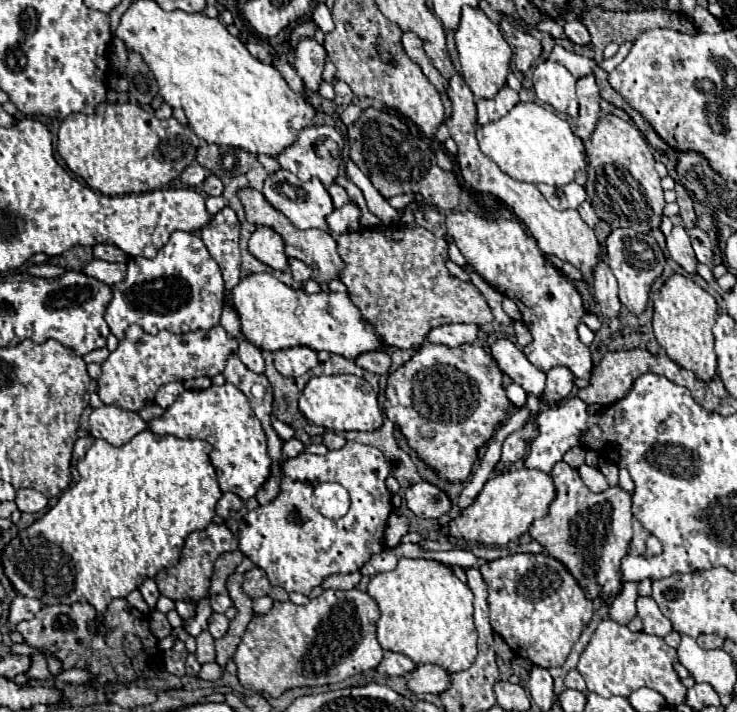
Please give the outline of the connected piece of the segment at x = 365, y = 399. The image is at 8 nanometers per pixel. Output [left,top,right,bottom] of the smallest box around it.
[299,374,383,432]

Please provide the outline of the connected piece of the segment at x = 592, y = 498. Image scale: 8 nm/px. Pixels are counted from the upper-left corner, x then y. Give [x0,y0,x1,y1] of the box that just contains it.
[529,462,631,598]

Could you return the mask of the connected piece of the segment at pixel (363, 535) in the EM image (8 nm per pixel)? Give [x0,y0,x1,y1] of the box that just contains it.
[239,442,393,596]

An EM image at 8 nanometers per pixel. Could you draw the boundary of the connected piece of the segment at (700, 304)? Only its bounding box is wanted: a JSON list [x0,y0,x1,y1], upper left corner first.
[653,274,717,382]

